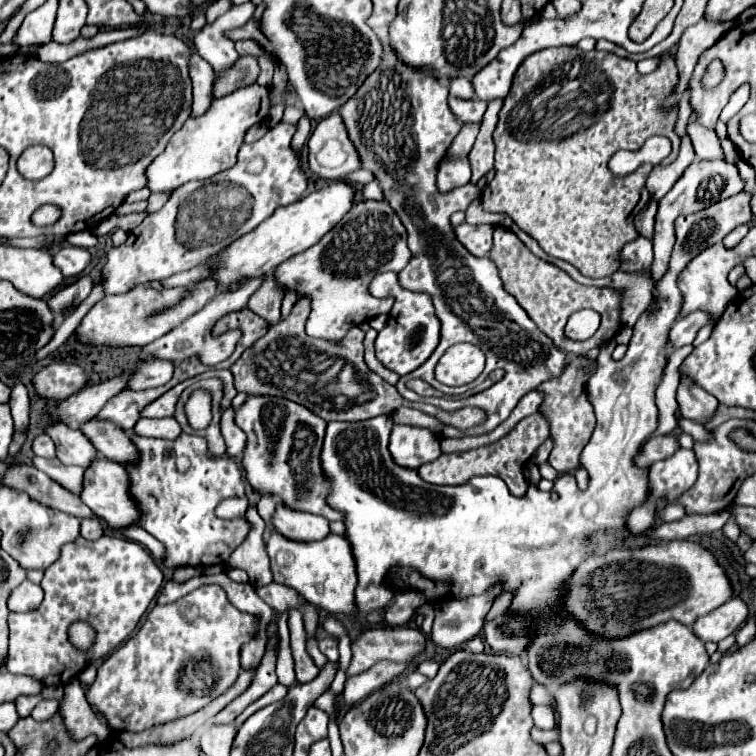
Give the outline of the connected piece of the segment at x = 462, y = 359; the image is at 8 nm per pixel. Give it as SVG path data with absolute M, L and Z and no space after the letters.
M471 343L449 348L435 367L435 377L445 385L467 385L475 381L485 367L485 355Z

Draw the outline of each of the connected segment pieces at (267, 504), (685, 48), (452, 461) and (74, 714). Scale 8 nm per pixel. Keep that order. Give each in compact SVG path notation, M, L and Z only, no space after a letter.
M261 493L261 499L259 499L259 503L257 503L257 511L259 511L259 515L265 519L265 522L268 527L274 529L271 523L271 513L273 513L273 497L271 495L267 495L267 493Z
M701 19L697 25L687 27L677 43L677 53L675 53L675 63L679 67L679 75L681 75L681 83L677 85L677 99L669 99L669 103L665 103L665 107L671 107L673 103L679 103L681 93L697 65L699 55L709 49L723 33L727 33L733 27L733 21L729 23L711 23L707 19Z
M533 413L525 419L521 419L511 433L507 433L497 443L491 443L481 449L471 449L465 453L443 453L435 461L425 463L419 467L419 477L433 485L463 485L475 475L495 475L505 481L509 491L515 497L523 497L527 493L527 479L523 475L523 467L531 459L531 455L537 451L537 447L549 437L549 419L543 413Z
M73 679L65 687L65 699L61 703L61 715L65 719L65 727L69 729L73 739L85 739L87 735L97 735L101 741L111 737L111 729L99 715L89 707L89 701L85 697L85 691L79 683L79 679Z

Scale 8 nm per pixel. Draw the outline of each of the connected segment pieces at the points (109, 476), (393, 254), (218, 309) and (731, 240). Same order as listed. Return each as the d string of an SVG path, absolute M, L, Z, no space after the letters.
M103 457L93 459L91 465L85 469L83 489L81 489L79 497L99 519L103 519L113 529L135 523L135 517L139 515L137 505L129 497L129 477L125 475L123 465L117 463L117 461L109 461L109 459L103 459Z
M361 201L355 203L319 243L281 263L275 269L275 279L285 289L295 289L299 295L311 297L307 333L317 339L337 341L343 339L353 325L391 311L393 297L375 299L367 293L367 285L379 273L399 273L409 259L407 233L397 213L385 201Z
M263 277L261 279L247 279L245 283L241 283L241 287L233 289L233 291L227 291L227 293L217 293L201 311L197 311L195 315L191 315L189 319L185 319L179 327L175 327L173 331L169 331L167 335L155 339L153 343L145 345L139 359L147 361L147 359L163 359L163 361L171 361L171 363L181 363L189 357L199 357L201 363L213 367L221 361L225 361L231 353L233 353L237 342L241 338L240 330L230 330L225 332L221 336L214 337L211 335L211 329L213 325L217 323L217 319L221 319L223 315L231 313L231 311L241 311L247 307L247 299L257 291L257 287L261 285Z
M741 225L741 227L737 227L737 229L733 229L725 239L723 239L723 245L727 247L727 249L733 249L733 247L737 247L739 243L741 243L741 239L747 235L747 231L749 231L749 227L747 225Z

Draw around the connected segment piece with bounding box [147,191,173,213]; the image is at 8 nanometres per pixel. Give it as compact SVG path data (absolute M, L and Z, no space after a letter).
M163 191L163 193L153 193L153 195L149 197L149 207L147 207L147 213L151 213L151 211L157 211L157 209L161 209L161 205L163 205L165 201L169 201L171 193L173 193L173 191Z

